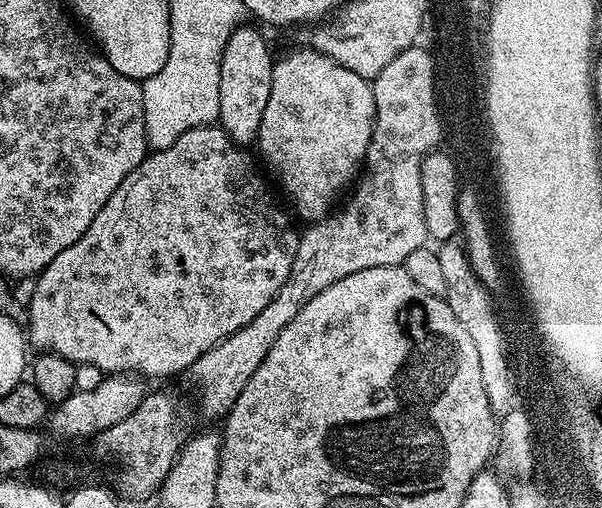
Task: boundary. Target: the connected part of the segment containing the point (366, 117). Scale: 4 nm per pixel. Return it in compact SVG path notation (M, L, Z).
M305 46L297 52L286 53L281 60L279 57L273 63L270 98L262 114L258 149L264 155L265 162L272 167L273 174L280 179L285 194L292 199L297 214L308 220L304 222L323 220L333 207L332 199L336 192L344 187L347 189L357 179L364 157L368 155L375 121L376 107L371 83L354 74L354 70L346 70L346 66L334 62L326 54Z

